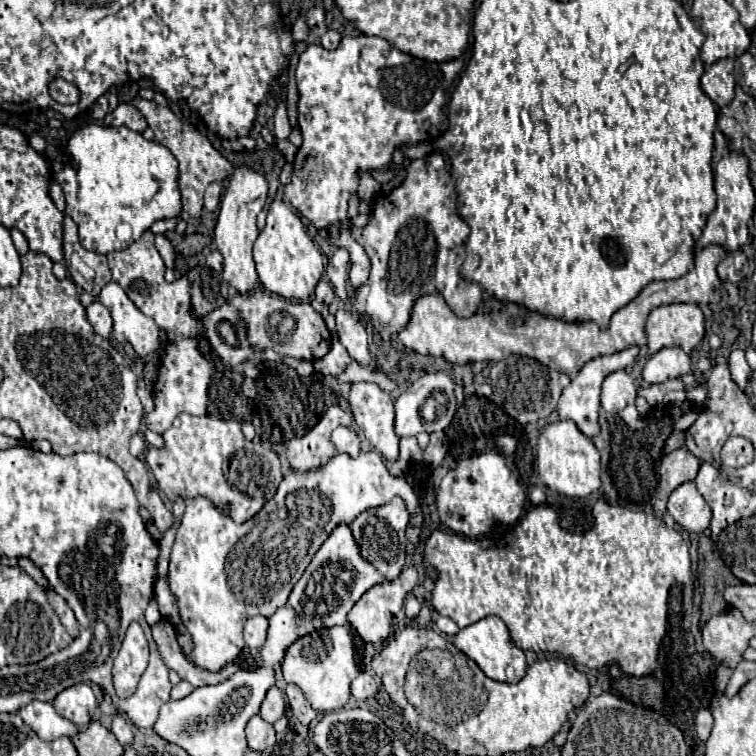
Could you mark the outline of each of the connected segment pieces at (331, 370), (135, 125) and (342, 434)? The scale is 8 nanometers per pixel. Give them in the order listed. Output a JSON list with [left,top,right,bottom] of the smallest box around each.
[[314,339,350,375],[112,103,148,133],[332,427,360,457]]

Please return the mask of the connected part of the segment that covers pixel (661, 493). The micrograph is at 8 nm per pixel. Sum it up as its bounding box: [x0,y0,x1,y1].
[654,447,700,513]

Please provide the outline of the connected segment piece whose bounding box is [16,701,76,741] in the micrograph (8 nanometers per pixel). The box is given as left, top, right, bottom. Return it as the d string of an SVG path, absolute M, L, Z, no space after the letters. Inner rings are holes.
M30 701L22 711L16 711L16 715L20 715L42 741L54 741L62 735L72 737L76 733L76 725L60 717L50 701Z

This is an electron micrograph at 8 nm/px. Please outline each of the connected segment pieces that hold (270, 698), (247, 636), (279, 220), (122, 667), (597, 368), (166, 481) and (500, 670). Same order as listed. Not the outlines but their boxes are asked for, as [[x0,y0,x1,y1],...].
[[260,687,286,723],[244,615,268,649],[254,201,324,299],[112,623,148,697],[558,347,638,437],[146,413,282,523],[454,617,526,683]]

